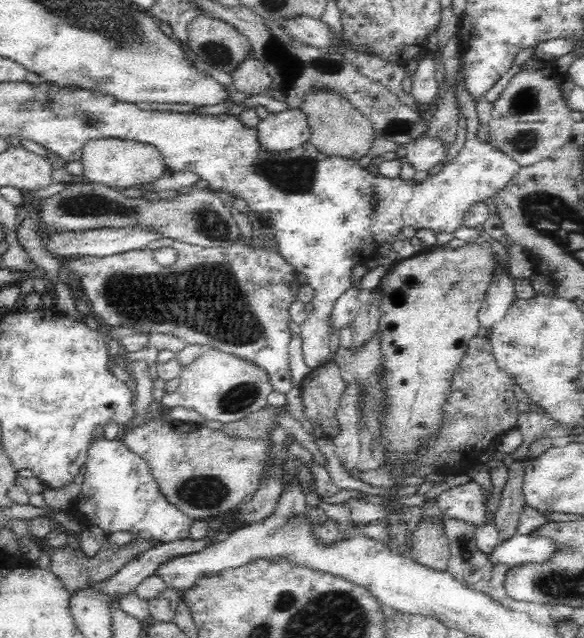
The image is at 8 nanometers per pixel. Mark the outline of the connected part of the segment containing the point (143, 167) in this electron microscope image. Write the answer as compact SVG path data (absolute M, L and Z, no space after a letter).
M112 137L92 139L81 148L81 162L84 165L83 178L92 183L103 183L108 187L120 189L128 187L150 187L153 181L167 172L162 155L156 147L135 140L114 139Z

